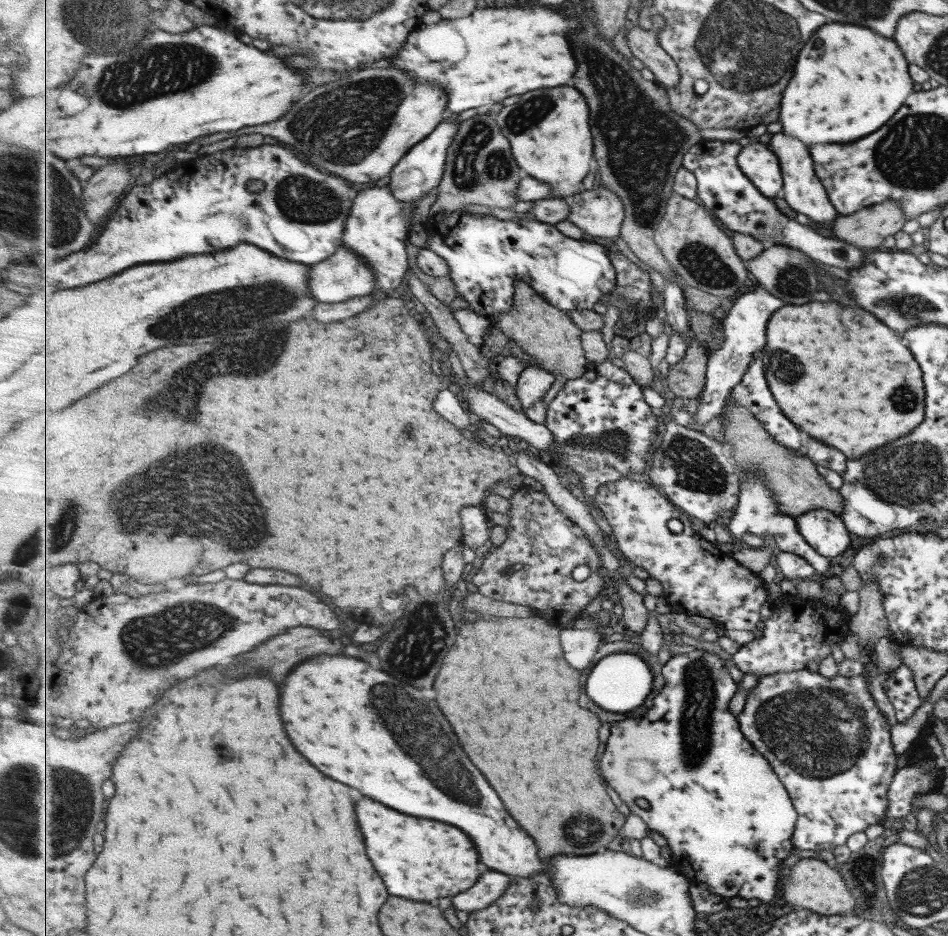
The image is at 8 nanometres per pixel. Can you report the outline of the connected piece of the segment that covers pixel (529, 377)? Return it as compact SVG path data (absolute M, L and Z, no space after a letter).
M535 364L528 366L520 375L517 382L517 392L522 400L524 409L536 406L546 398L546 394L554 388L556 374L547 369L537 367Z

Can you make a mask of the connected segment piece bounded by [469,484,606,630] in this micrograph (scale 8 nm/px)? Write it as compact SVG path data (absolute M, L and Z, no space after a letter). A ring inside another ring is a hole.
M523 484L510 501L512 510L509 513L512 514L512 520L510 526L506 527L508 538L504 544L496 546L496 550L482 561L477 570L470 573L469 578L478 586L481 594L493 600L529 606L534 610L533 615L539 613L552 625L562 630L568 629L581 616L582 610L586 610L605 590L606 578L602 574L603 555L596 549L595 543L583 526L566 515L545 490L538 491ZM584 565L590 566L592 573L585 581L576 581L572 571Z

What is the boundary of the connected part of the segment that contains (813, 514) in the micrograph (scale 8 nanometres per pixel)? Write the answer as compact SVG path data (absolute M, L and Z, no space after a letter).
M826 509L805 512L799 516L799 528L808 545L821 556L832 559L850 546L849 530L842 517Z

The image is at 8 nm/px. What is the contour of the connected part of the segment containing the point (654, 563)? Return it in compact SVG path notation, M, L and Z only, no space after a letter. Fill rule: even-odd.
M624 478L604 483L596 500L613 528L623 555L661 583L663 596L674 611L684 612L690 617L700 614L706 618L714 618L725 630L753 631L760 626L760 622L763 622L762 608L766 602L773 601L773 595L768 593L769 584L766 580L763 580L759 573L742 565L734 558L733 553L726 554L717 542L708 542L706 538L697 534L694 530L693 517L677 507L658 486L650 482L640 480L632 482ZM674 518L678 518L685 525L683 533L676 534L670 530L668 524Z

